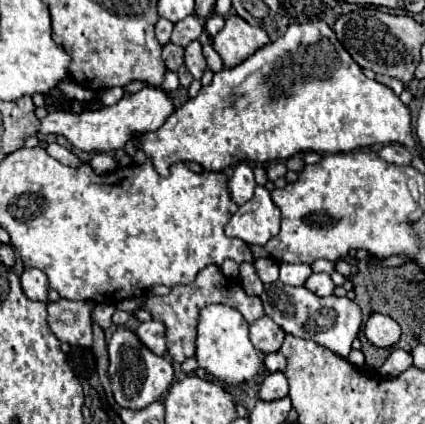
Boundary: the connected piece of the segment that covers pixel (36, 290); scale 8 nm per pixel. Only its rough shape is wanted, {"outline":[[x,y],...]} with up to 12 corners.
{"outline":[[40,269],[20,277],[22,291],[32,301],[48,303],[48,277]]}

